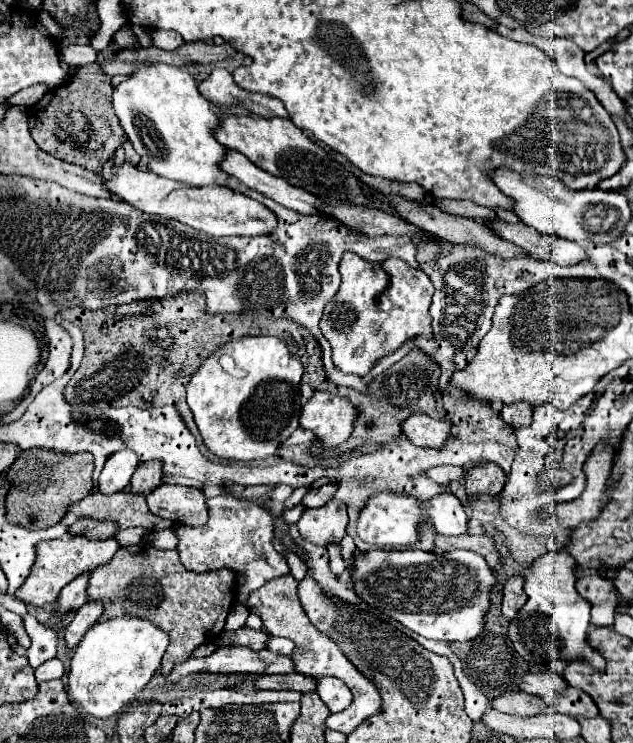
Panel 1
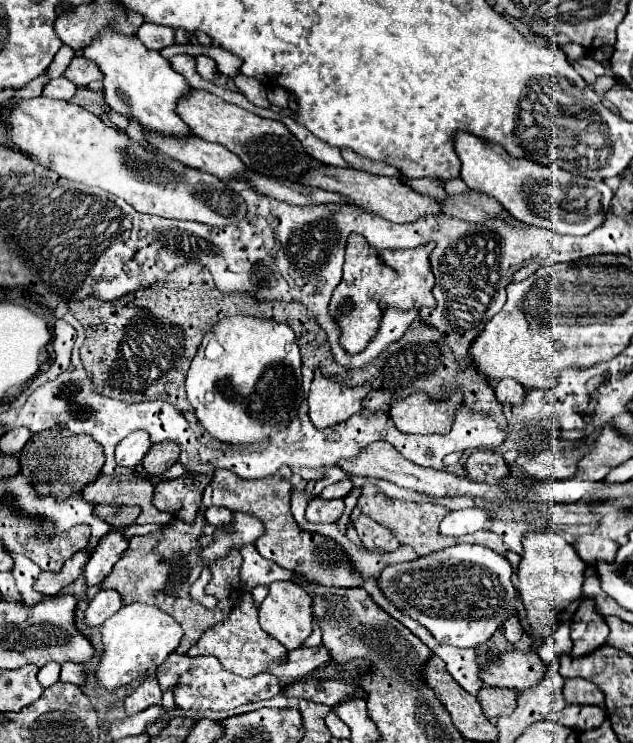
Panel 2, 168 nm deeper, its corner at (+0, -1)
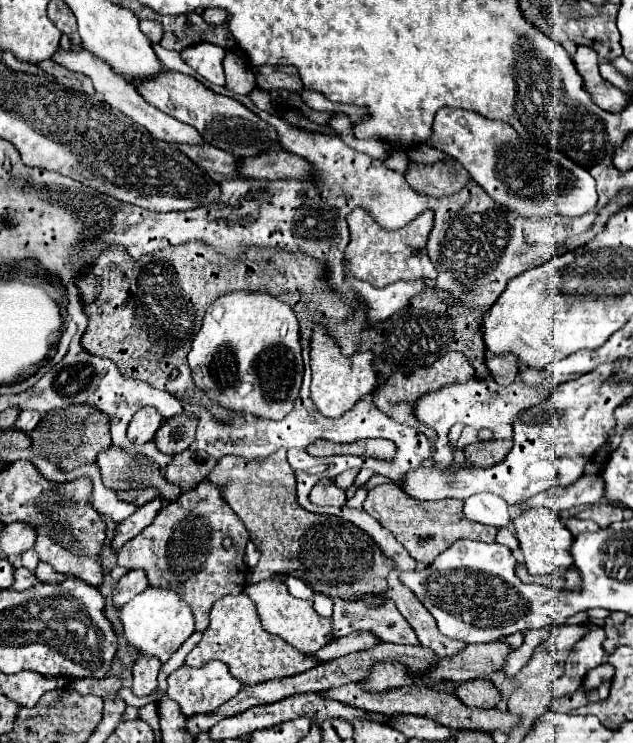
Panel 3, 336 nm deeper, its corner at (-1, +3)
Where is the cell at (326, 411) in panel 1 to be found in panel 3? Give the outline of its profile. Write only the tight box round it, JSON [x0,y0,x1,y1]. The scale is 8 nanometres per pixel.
[310,325,376,417]

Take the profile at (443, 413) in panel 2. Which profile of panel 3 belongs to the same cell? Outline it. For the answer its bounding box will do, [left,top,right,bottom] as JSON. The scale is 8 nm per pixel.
[374,353,474,447]

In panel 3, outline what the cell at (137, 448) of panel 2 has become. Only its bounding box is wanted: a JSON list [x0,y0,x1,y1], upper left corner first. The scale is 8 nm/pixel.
[128,407,162,445]

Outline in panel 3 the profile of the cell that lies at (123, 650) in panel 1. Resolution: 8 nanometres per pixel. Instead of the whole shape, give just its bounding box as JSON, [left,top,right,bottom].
[120,587,194,663]

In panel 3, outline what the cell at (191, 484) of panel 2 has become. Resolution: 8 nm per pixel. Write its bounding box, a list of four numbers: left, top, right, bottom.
[166,449,216,491]

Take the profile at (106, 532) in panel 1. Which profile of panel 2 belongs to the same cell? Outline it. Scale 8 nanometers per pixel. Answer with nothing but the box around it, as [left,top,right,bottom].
[95,505,141,529]

